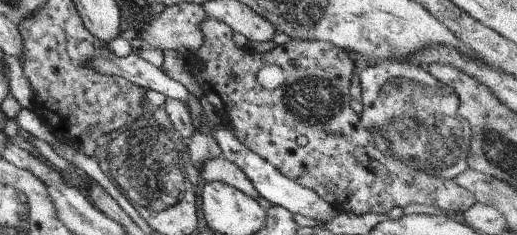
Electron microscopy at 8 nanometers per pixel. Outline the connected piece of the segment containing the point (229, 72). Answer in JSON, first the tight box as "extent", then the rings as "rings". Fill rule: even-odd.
{"extent":[191,17,474,215],"rings":[[[206,17],[206,20],[200,25],[200,30],[204,38],[202,39],[202,46],[199,47],[195,53],[199,61],[193,63],[191,75],[197,83],[203,85],[201,94],[205,95],[207,101],[211,103],[215,113],[222,121],[231,125],[233,134],[240,143],[247,147],[249,151],[252,151],[255,155],[258,155],[260,158],[267,161],[267,163],[270,163],[281,175],[287,177],[287,179],[314,191],[323,201],[332,205],[337,204],[342,211],[350,211],[356,215],[362,213],[385,214],[387,211],[391,211],[393,207],[405,207],[405,205],[409,205],[409,203],[419,203],[419,205],[421,205],[421,203],[427,203],[427,205],[435,205],[435,207],[443,209],[443,212],[448,215],[452,215],[461,214],[474,204],[474,195],[461,186],[458,186],[452,179],[436,178],[435,176],[430,176],[429,174],[415,170],[413,167],[402,164],[398,158],[392,157],[391,155],[383,155],[375,147],[372,133],[366,130],[369,128],[363,127],[360,124],[360,119],[355,112],[351,110],[351,107],[349,107],[349,79],[351,79],[352,76],[353,63],[347,58],[346,53],[342,49],[321,40],[290,40],[268,52],[254,54],[247,51],[245,47],[236,47],[235,44],[233,44],[233,40],[231,40],[232,29],[215,18]],[[270,64],[281,67],[285,80],[275,89],[266,90],[265,87],[261,87],[257,84],[255,75],[257,75],[257,71],[261,71],[261,67]]]}

